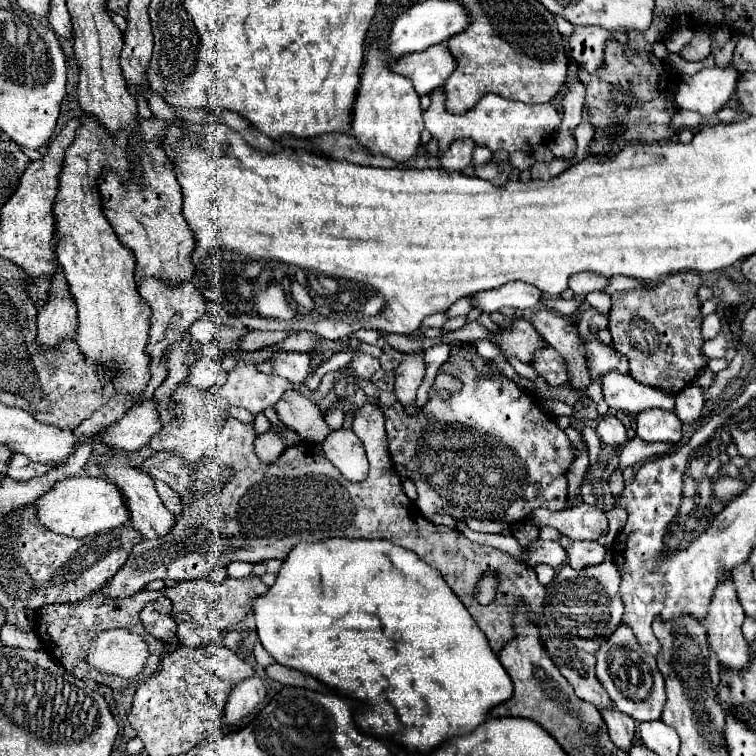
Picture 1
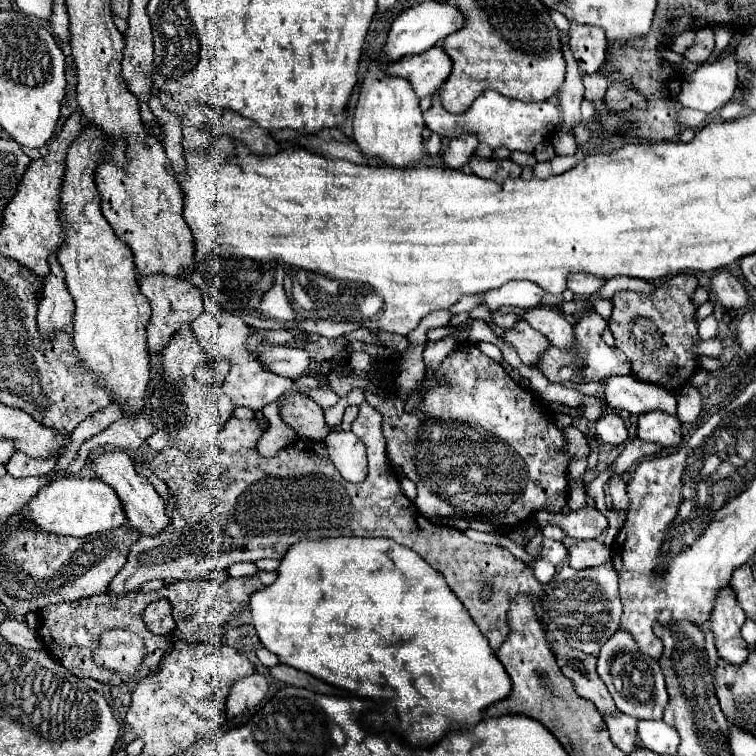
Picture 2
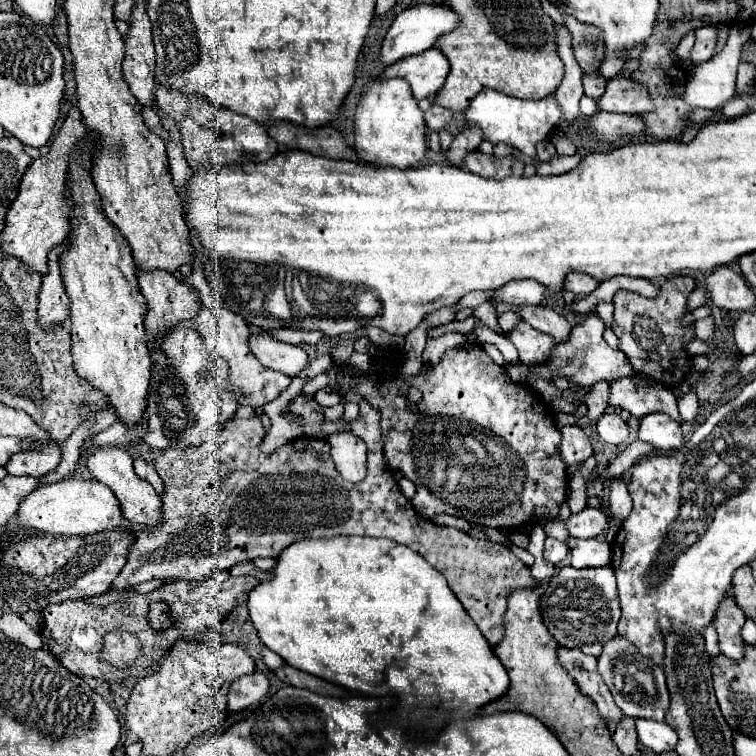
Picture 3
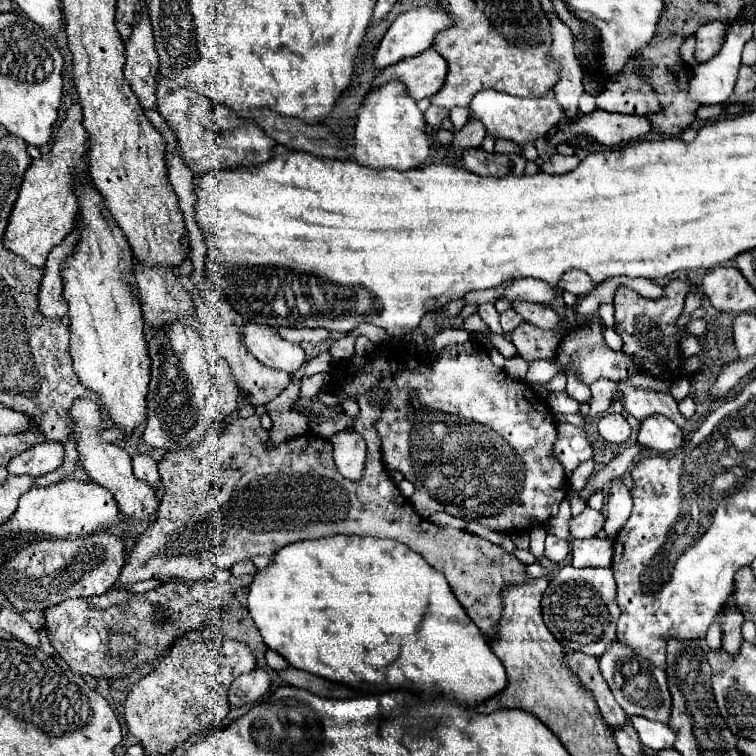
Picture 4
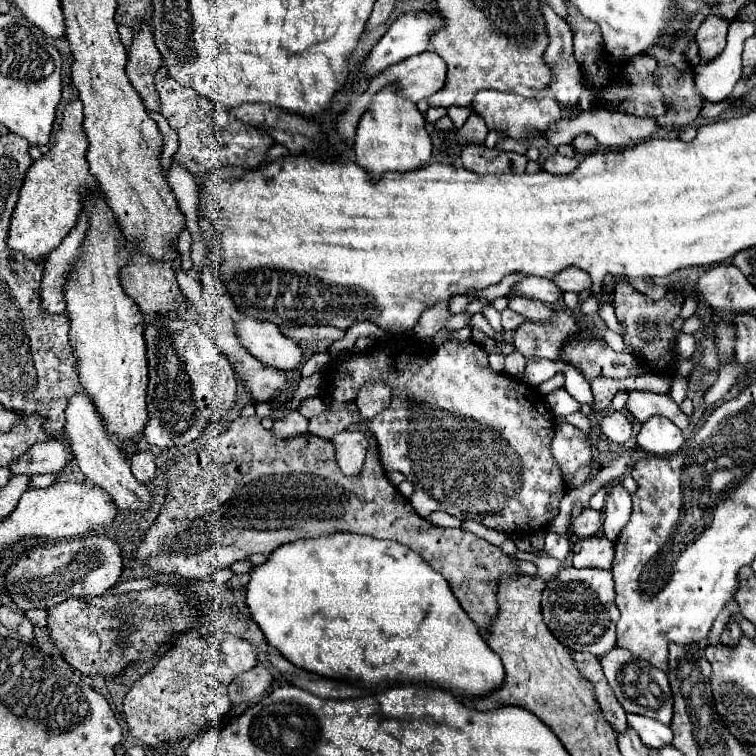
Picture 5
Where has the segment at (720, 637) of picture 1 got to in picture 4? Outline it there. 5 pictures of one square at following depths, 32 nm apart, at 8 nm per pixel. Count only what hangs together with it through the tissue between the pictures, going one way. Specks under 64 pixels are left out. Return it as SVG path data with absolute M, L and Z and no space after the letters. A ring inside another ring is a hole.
M728 608L722 618L722 648L732 654L738 652L738 646L742 642L742 634L740 634L742 622L744 622L744 616L734 608Z

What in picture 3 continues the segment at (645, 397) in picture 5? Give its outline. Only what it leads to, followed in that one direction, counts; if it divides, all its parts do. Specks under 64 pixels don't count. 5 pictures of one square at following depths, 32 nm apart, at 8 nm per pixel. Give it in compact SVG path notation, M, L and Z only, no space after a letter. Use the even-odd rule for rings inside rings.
M620 378L612 382L610 386L610 406L620 406L628 410L638 420L662 412L682 424L682 418L678 414L676 398L668 388L652 388L652 386L636 386L630 378Z

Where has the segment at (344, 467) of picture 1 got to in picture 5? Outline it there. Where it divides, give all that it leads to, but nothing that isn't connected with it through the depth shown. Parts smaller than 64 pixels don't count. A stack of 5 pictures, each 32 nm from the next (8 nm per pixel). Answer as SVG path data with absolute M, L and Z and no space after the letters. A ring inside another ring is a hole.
M344 430L332 438L332 444L336 446L336 460L342 472L346 472L348 476L356 476L356 472L360 472L362 468L368 450L366 434Z

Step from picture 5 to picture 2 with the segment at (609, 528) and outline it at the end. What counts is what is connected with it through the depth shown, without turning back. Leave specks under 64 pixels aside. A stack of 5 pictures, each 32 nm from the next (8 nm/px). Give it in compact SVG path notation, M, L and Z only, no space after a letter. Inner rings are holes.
M618 474L610 476L608 490L610 490L610 500L612 500L612 510L628 512L628 492L626 492L626 484L624 484L622 476L618 476Z

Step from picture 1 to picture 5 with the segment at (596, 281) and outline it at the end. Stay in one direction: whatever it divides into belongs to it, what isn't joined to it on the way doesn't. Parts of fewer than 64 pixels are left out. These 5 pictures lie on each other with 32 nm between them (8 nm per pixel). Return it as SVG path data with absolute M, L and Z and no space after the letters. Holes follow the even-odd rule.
M564 268L554 276L556 286L560 286L564 292L576 292L580 294L582 290L590 290L590 276L580 270L580 268Z

